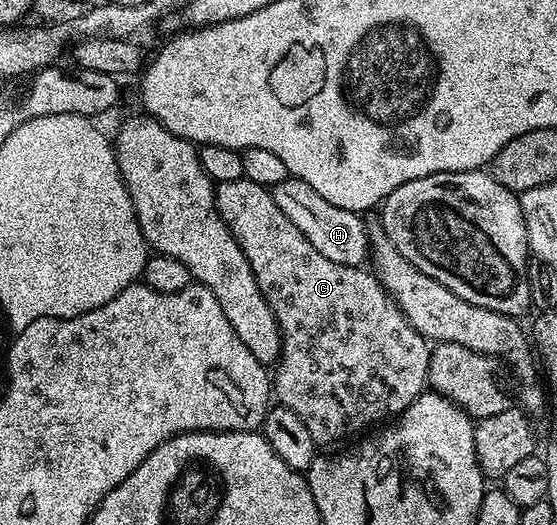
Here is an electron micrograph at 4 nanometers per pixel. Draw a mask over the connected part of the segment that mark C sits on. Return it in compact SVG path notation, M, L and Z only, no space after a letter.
M245 175L240 179L232 179L232 183L215 184L214 198L219 215L224 219L228 231L232 231L240 251L244 251L244 259L248 259L248 267L252 267L252 275L268 303L268 307L272 307L272 315L276 315L278 330L282 332L282 351L276 362L278 370L273 370L272 373L272 393L277 404L284 406L288 411L296 411L296 415L300 415L300 420L304 422L304 427L308 427L315 446L318 447L330 445L333 441L342 441L349 433L359 432L358 434L361 434L363 432L361 429L365 425L375 424L374 426L377 426L379 423L403 413L427 388L426 376L430 366L432 345L420 335L420 331L416 331L412 327L412 323L408 323L408 319L400 311L398 304L386 293L386 288L379 284L378 278L374 276L373 272L366 267L332 263L332 259L320 255L320 251L316 251L316 247L312 247L312 243L308 243L308 239L304 239L304 235L295 227L292 219L288 219L288 215L284 215L284 211L280 211L280 207L276 207L273 192L260 183L252 183Z

